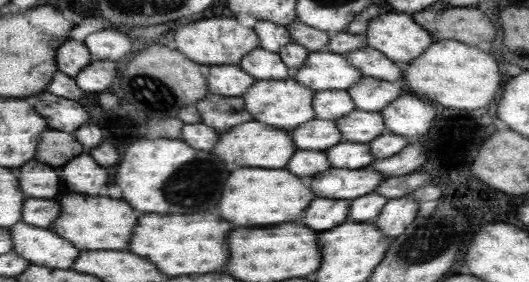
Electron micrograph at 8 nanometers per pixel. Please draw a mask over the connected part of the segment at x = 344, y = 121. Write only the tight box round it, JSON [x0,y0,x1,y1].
[335,109,386,143]

